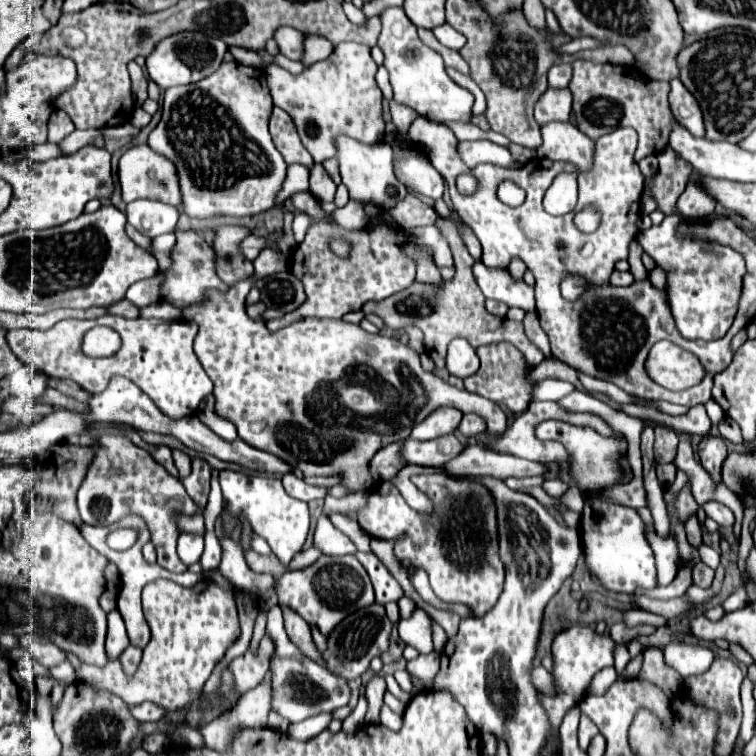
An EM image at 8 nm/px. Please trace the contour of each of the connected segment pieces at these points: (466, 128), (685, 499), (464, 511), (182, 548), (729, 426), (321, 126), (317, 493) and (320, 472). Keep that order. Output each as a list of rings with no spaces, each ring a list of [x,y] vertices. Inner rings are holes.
[[[450,122],[448,124],[450,130],[456,134],[458,140],[492,140],[496,144],[502,144],[502,146],[508,146],[510,140],[506,140],[502,134],[498,132],[492,132],[492,130],[480,130],[476,124],[460,124],[460,122]]]
[[[686,484],[684,490],[680,492],[678,500],[676,500],[676,516],[678,516],[682,522],[686,522],[688,516],[696,514],[696,510],[698,510],[698,506],[696,506],[692,494],[690,494],[690,484]]]
[[[442,474],[416,476],[416,486],[434,502],[430,516],[412,510],[390,482],[382,482],[370,490],[366,506],[358,514],[358,524],[368,534],[394,540],[396,556],[414,568],[424,568],[440,600],[464,604],[476,618],[484,616],[504,588],[504,564],[498,558],[496,508],[492,496],[484,486],[478,486],[478,482],[454,480]]]
[[[182,532],[182,534],[178,536],[178,556],[180,556],[180,560],[182,560],[186,566],[198,562],[202,550],[204,550],[204,538],[202,538],[202,534]]]
[[[724,416],[720,422],[718,422],[718,430],[722,434],[722,438],[734,442],[734,444],[742,444],[742,434],[740,434],[740,426],[736,426],[736,422],[732,422],[732,418]]]
[[[356,42],[336,44],[326,60],[308,66],[302,74],[290,74],[280,66],[266,68],[274,106],[292,116],[302,144],[312,154],[314,162],[324,162],[338,152],[338,136],[348,136],[362,144],[376,144],[382,140],[382,92],[374,80],[376,70],[378,66],[370,56],[370,48]]]
[[[286,474],[282,480],[284,480],[286,492],[288,492],[292,498],[296,498],[296,500],[310,502],[310,500],[318,500],[318,498],[326,498],[326,496],[328,496],[328,488],[310,486],[310,484],[306,484],[302,478],[298,478],[298,476],[294,476],[294,474]]]
[[[264,248],[258,258],[252,262],[254,264],[254,274],[252,278],[246,278],[246,280],[240,280],[236,282],[234,286],[230,286],[228,290],[220,292],[220,290],[208,290],[208,294],[204,294],[204,300],[202,302],[196,302],[196,304],[190,304],[182,310],[182,318],[184,320],[192,320],[200,326],[200,332],[194,340],[194,352],[198,354],[198,360],[202,362],[206,374],[210,376],[210,380],[214,382],[214,396],[216,396],[216,412],[220,416],[224,416],[226,420],[230,420],[236,428],[238,428],[238,436],[248,442],[250,446],[256,446],[264,452],[270,452],[270,454],[276,454],[278,458],[286,460],[290,466],[298,468],[304,476],[334,476],[334,474],[344,474],[344,486],[348,486],[350,490],[368,490],[374,480],[368,472],[368,462],[372,460],[372,456],[376,454],[376,450],[380,450],[384,444],[392,444],[396,440],[402,440],[402,438],[408,438],[410,432],[412,432],[412,426],[422,422],[432,410],[436,410],[436,406],[456,406],[458,410],[462,412],[474,412],[478,414],[480,418],[484,418],[486,426],[488,426],[488,434],[492,436],[500,436],[504,430],[506,430],[506,414],[502,412],[502,408],[482,396],[476,396],[476,394],[470,394],[466,390],[458,390],[454,386],[450,386],[448,382],[440,380],[434,372],[426,372],[422,366],[420,366],[420,356],[410,350],[406,344],[398,342],[396,338],[390,338],[390,336],[384,336],[384,334],[368,334],[364,332],[360,326],[356,324],[348,324],[344,320],[328,320],[328,318],[300,318],[292,324],[288,324],[286,328],[280,328],[276,332],[270,332],[264,324],[264,320],[252,320],[248,318],[246,310],[244,310],[244,304],[246,304],[246,296],[248,296],[248,290],[251,290],[254,286],[254,280],[258,282],[260,278],[266,278],[274,272],[280,272],[280,270],[286,270],[286,258],[278,252],[274,252],[272,248]]]

